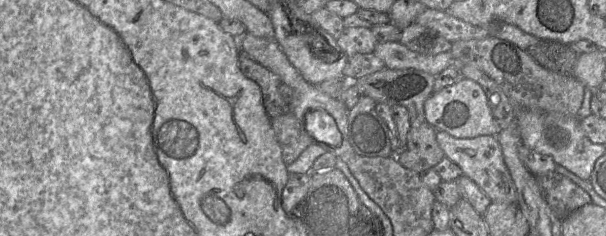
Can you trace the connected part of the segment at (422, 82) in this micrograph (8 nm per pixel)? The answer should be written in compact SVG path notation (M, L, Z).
M385 67L353 82L364 95L371 97L375 102L404 106L408 110L411 125L420 125L425 122L424 104L433 93L435 77L417 69L393 70Z

